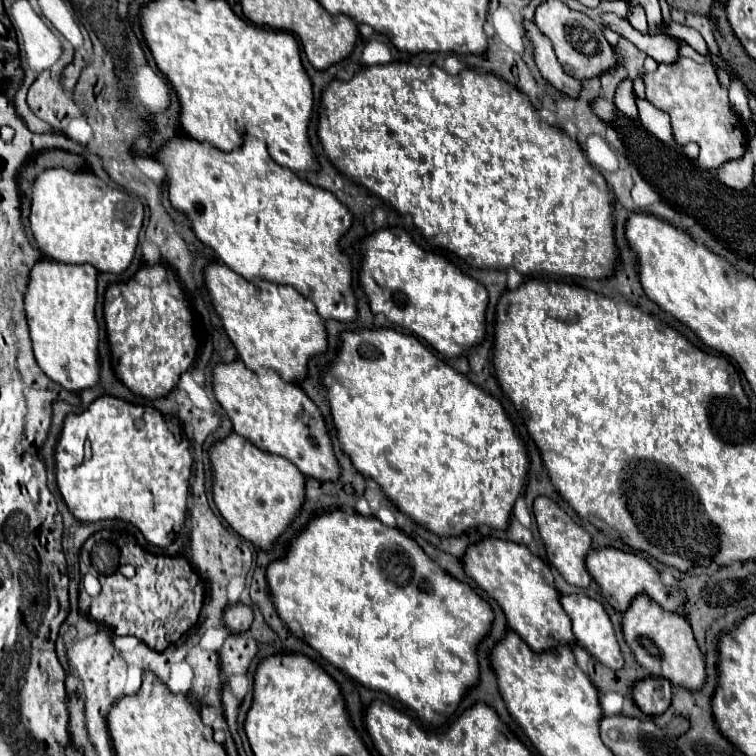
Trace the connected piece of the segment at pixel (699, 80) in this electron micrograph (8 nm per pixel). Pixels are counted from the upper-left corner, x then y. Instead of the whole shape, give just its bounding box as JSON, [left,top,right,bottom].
[645,59,747,171]

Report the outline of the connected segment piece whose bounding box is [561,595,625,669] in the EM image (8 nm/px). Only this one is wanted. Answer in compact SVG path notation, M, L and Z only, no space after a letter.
M563 595L561 605L573 623L579 645L601 665L621 669L625 659L603 605L587 595Z

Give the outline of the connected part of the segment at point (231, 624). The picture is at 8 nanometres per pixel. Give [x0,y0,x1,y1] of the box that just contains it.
[225,603,253,633]

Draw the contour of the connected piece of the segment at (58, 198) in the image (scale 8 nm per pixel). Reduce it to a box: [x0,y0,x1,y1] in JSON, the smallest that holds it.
[29,167,143,273]

